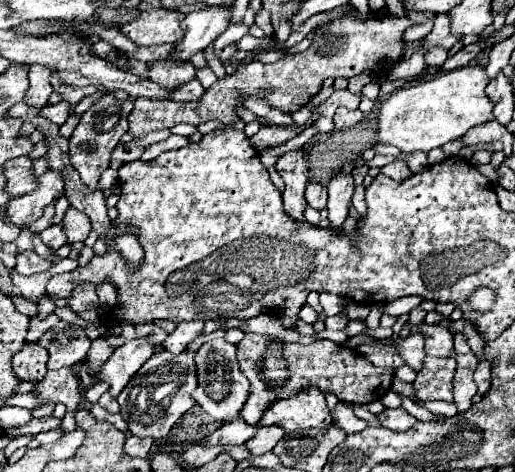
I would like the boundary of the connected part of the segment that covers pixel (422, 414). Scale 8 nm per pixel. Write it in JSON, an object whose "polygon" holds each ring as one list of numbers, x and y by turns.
{"polygon":[[401,396,402,398,402,404,401,406,405,408,412,416,414,416,417,420,427,422,432,420,437,420,440,423,443,423,446,420,446,417,443,415,436,415,431,412,429,412,426,408,423,408,422,406,417,406,415,402,413,402,411,399]]}

